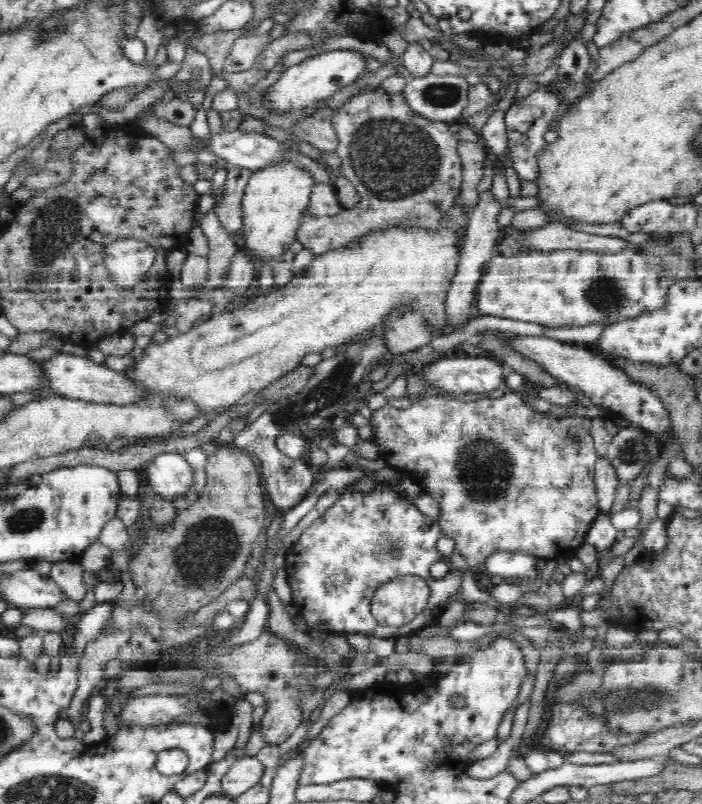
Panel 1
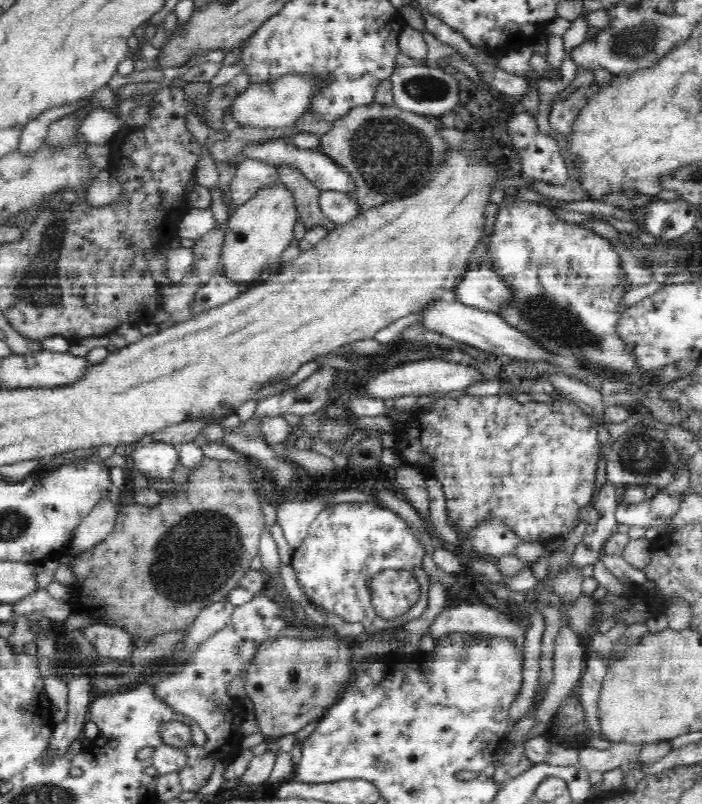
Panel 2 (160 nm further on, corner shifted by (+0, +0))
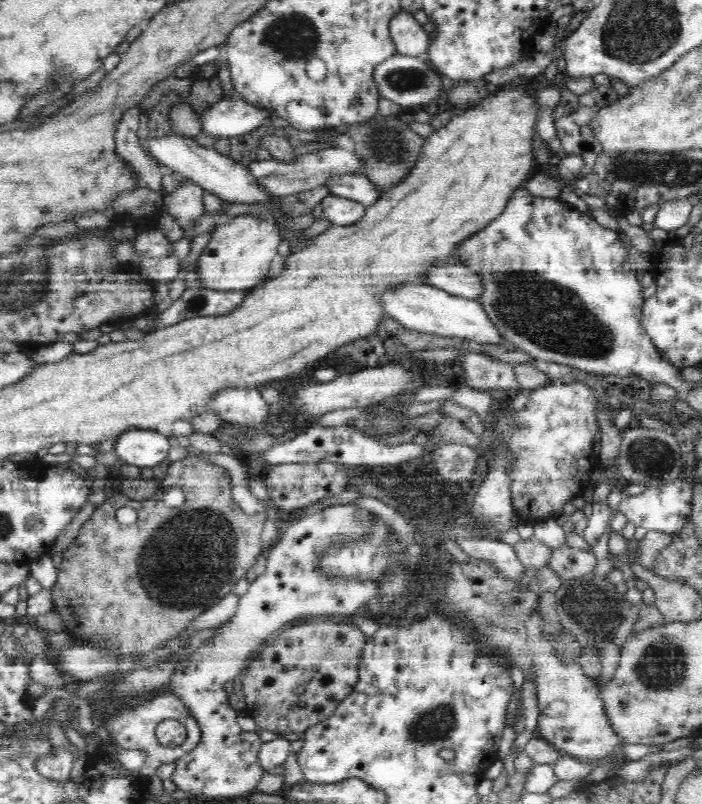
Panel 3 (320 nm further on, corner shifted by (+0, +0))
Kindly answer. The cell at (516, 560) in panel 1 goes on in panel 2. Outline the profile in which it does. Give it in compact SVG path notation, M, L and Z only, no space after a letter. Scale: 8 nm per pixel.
M496 521L490 525L480 526L471 539L474 550L485 562L497 563L506 556L514 556L520 544L514 533L502 528L502 525L498 525Z

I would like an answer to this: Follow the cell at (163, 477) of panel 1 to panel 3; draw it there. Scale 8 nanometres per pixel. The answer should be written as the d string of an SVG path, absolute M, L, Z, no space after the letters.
M131 431L118 438L114 452L118 459L139 468L153 468L168 459L169 438L157 431Z

